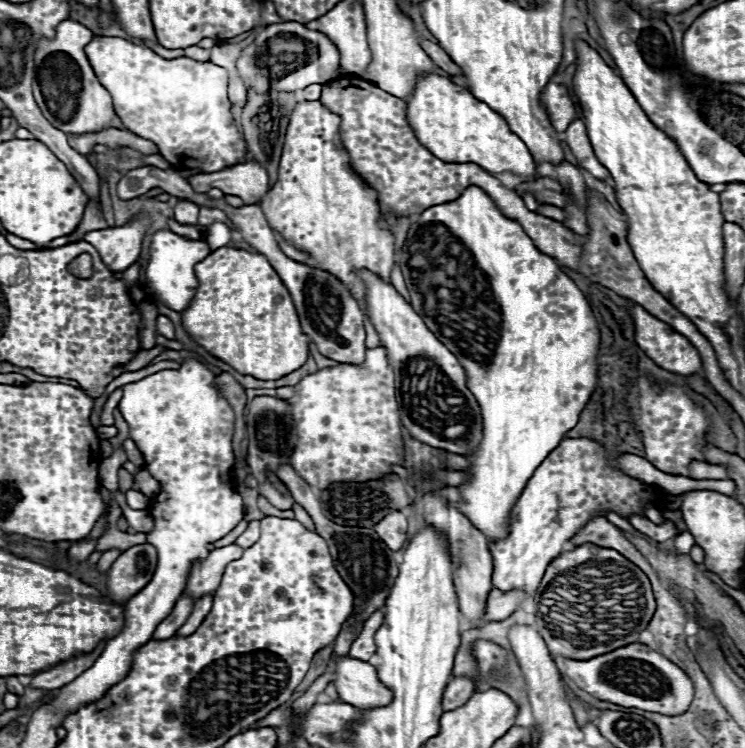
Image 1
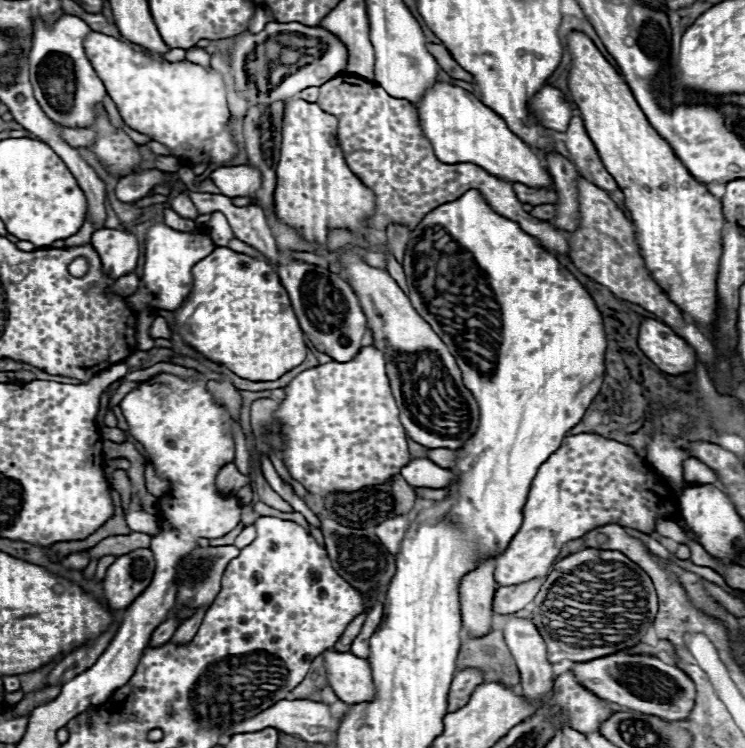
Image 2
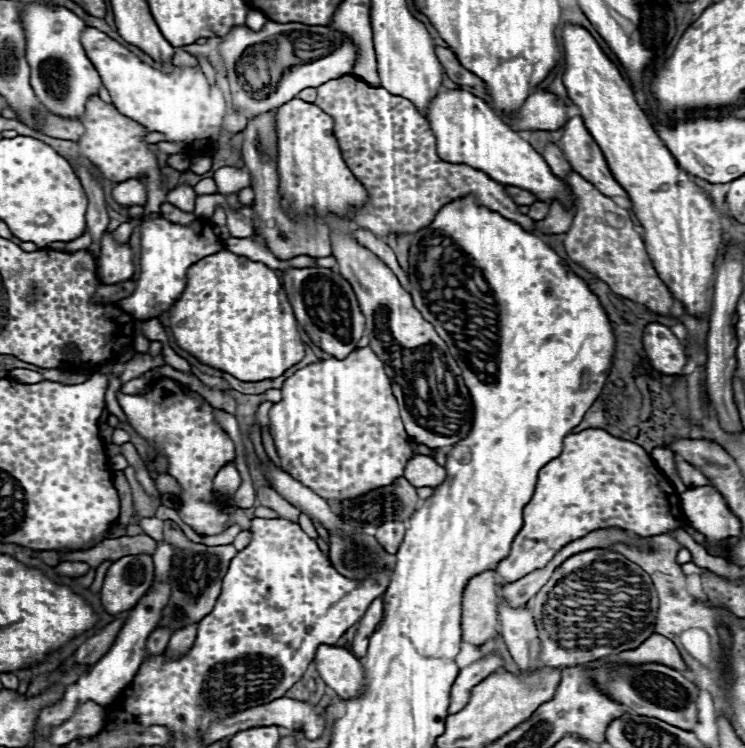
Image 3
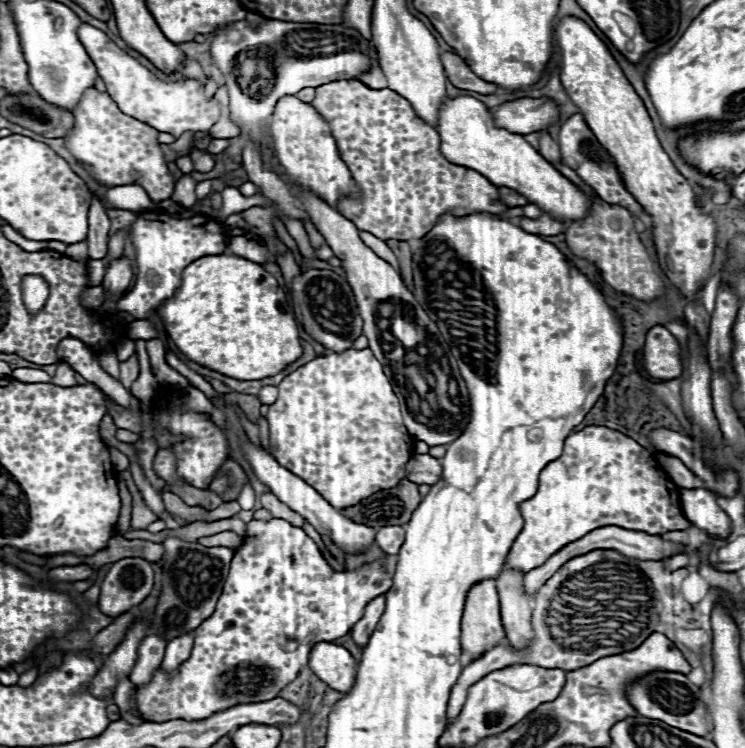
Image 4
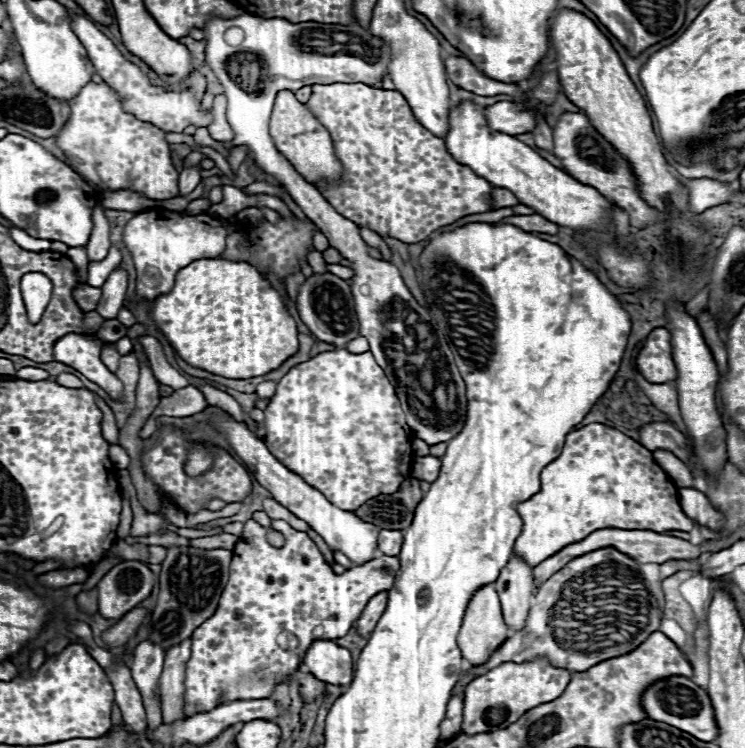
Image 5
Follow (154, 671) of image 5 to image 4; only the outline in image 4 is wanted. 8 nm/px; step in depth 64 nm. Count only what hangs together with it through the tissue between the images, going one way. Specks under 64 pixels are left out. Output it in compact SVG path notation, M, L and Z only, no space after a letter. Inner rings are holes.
M146 636L140 644L140 650L138 650L138 662L130 674L130 680L134 684L146 684L154 670L162 664L162 658L164 658L164 650L166 650L166 642L164 638L156 638L156 636Z

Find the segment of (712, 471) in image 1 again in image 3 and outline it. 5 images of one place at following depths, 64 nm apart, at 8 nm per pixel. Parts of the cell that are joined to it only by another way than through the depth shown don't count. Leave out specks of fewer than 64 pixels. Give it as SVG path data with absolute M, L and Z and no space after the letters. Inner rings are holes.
M678 460L678 474L682 478L682 482L690 488L696 488L696 486L706 486L710 480L696 468L692 466L690 462L684 462L684 460Z

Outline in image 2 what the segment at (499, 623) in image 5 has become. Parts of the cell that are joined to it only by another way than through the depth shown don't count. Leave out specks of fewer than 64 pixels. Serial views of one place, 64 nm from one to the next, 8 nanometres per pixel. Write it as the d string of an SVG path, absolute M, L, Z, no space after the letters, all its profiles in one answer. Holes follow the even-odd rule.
M482 560L460 580L462 624L468 634L484 636L492 626L492 598L496 592L494 560Z

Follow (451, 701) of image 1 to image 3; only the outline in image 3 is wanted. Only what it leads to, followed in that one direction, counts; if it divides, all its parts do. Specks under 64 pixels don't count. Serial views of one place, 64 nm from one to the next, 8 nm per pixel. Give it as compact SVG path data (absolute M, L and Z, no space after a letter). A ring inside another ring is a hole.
M488 656L462 668L452 684L452 702L448 712L456 714L456 710L462 710L468 704L468 694L472 686L476 686L476 682L482 682L488 674L492 674L498 668L502 668L502 660L498 656Z

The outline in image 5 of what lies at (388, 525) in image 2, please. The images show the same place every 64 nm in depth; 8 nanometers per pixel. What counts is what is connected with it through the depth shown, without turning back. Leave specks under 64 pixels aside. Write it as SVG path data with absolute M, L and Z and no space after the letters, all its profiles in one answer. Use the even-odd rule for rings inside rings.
M380 530L378 534L378 550L382 554L392 554L398 556L400 548L404 542L404 532L402 530Z

